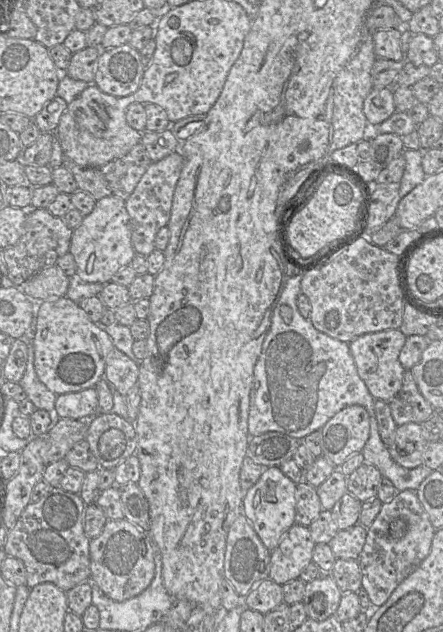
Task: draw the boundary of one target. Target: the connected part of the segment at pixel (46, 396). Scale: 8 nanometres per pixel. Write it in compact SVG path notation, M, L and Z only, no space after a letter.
M27 341L28 359L27 366L19 384L25 391L27 399L30 400L37 409L52 411L55 409L57 395L50 391L38 378L34 368L34 348L32 343Z

